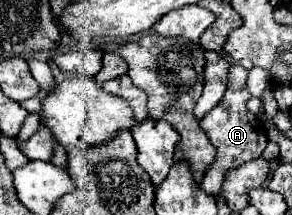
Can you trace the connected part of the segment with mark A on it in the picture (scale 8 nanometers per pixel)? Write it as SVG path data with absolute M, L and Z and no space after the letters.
M233 64L229 68L227 90L225 90L223 100L199 122L201 128L205 130L205 134L209 136L211 144L217 148L217 160L215 160L213 168L209 168L209 172L205 172L203 182L201 182L201 188L211 196L219 196L221 184L231 168L237 168L249 160L259 158L267 146L267 130L265 130L263 122L247 110L249 98L251 98L251 94L247 90L247 70L239 64Z

